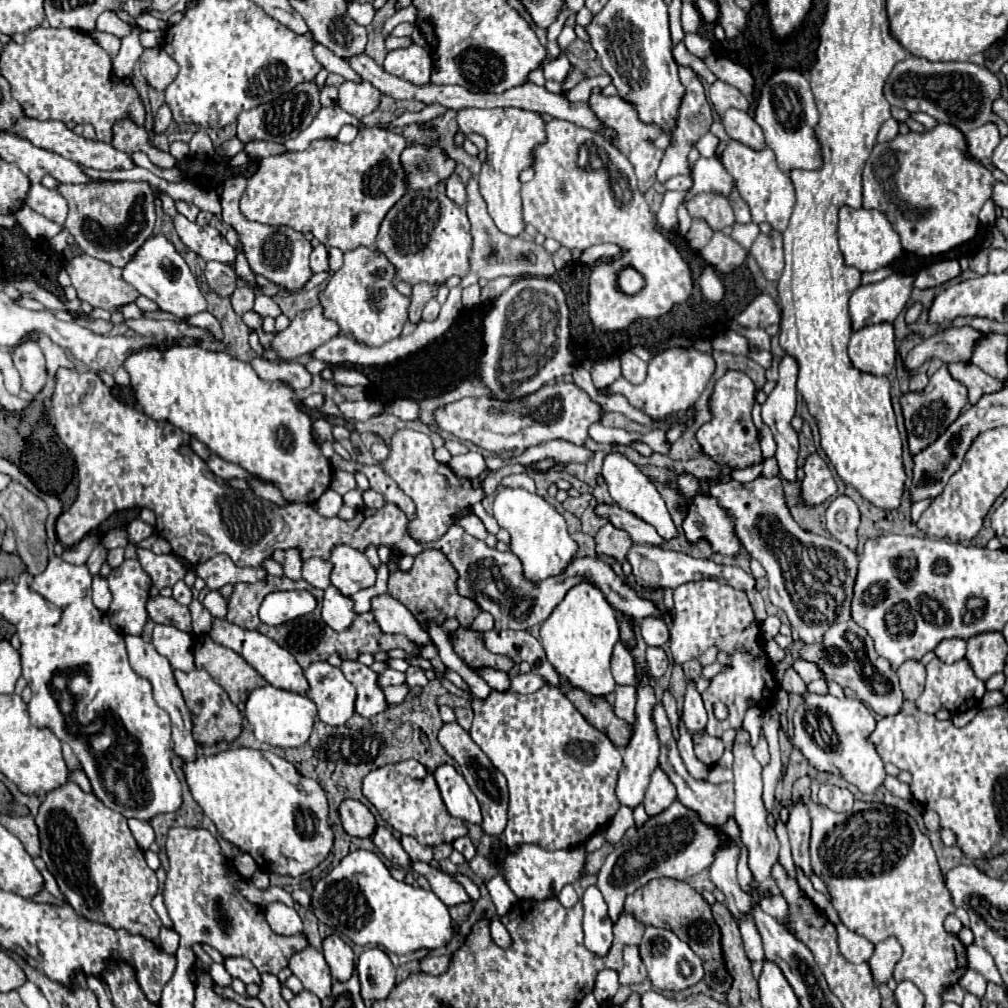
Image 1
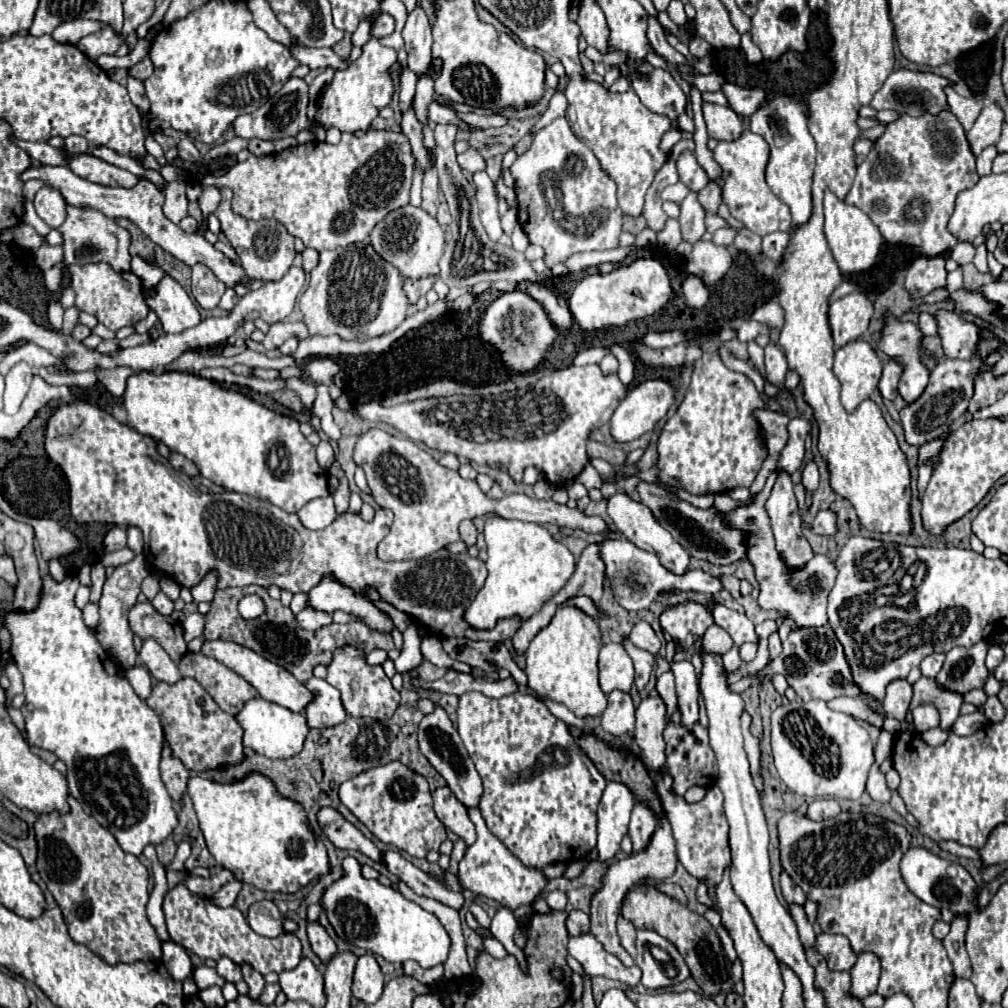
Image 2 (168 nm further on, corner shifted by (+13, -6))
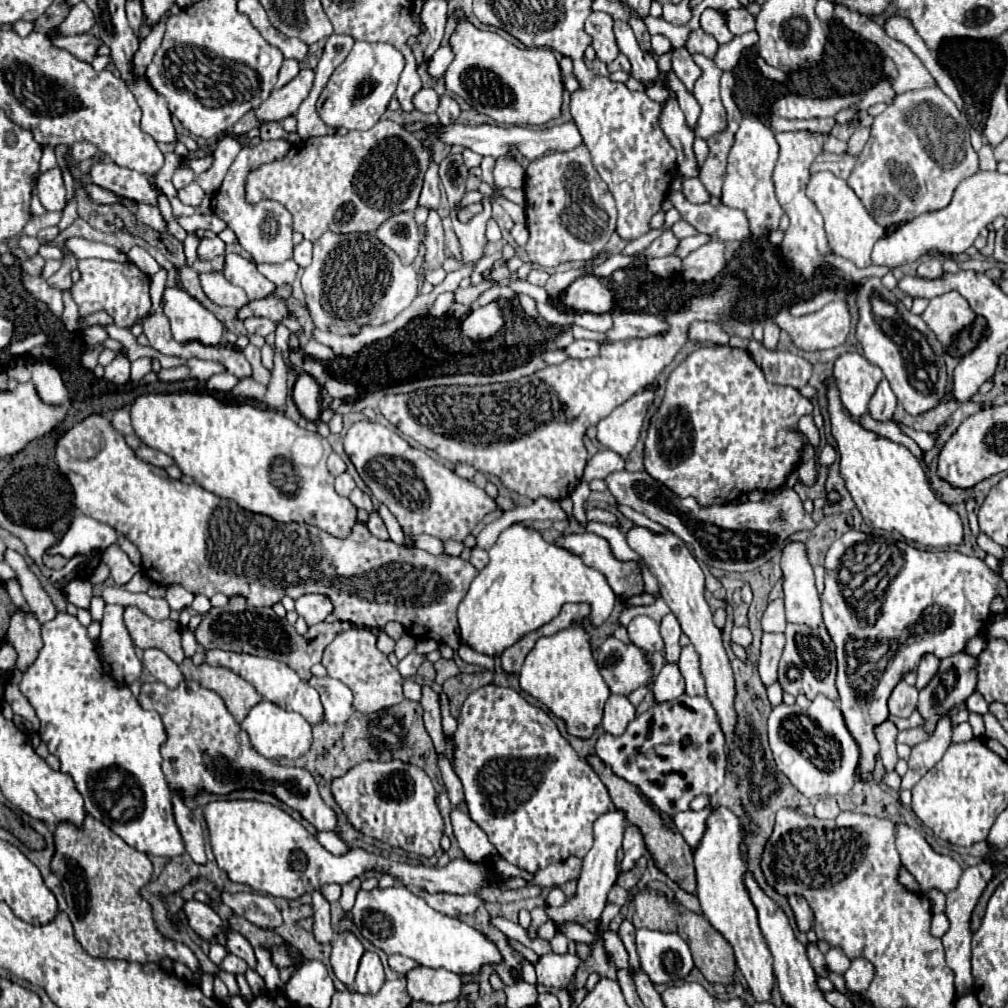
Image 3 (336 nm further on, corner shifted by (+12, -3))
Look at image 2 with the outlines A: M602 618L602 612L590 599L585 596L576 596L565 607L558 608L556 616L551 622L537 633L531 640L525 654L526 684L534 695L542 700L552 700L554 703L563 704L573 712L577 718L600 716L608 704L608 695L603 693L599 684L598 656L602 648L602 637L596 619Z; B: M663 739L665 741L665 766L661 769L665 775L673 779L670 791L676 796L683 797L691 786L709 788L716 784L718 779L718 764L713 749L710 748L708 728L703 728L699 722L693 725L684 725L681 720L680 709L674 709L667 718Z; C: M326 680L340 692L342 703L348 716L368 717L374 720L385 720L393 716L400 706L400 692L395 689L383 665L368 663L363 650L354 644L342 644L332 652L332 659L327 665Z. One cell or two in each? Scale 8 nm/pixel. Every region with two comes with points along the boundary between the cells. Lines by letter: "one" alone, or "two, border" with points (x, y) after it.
A: two, border (569, 603), (583, 611), (596, 618)
B: one
C: one

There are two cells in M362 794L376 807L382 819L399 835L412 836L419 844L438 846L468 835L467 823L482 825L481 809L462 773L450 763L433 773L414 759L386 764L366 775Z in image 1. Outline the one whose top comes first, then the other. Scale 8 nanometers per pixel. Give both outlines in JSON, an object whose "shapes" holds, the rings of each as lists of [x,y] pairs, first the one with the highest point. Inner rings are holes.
{"shapes":[[[[414,759],[372,770],[362,782],[362,794],[376,807],[381,818],[394,832],[412,836],[419,844],[430,847],[446,842],[452,844],[458,838],[468,835],[467,823],[451,816],[444,805],[433,773]]],[[[445,763],[434,769],[433,776],[451,816],[460,818],[465,823],[482,825],[483,818],[478,800],[462,773],[452,764]]]]}

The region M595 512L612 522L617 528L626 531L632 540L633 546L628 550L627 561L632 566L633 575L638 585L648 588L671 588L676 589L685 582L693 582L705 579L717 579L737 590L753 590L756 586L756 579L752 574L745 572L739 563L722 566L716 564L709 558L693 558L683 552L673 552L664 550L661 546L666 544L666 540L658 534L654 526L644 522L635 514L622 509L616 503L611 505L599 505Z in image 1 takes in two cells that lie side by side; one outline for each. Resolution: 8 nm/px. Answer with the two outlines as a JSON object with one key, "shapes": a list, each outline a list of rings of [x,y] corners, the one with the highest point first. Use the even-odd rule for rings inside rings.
{"shapes":[[[[616,503],[611,505],[599,505],[595,512],[612,522],[617,528],[626,531],[633,544],[646,544],[652,546],[664,546],[666,540],[658,534],[654,526],[644,522],[635,514],[622,509]]],[[[633,544],[628,550],[627,561],[632,566],[633,575],[638,585],[648,588],[676,589],[685,582],[705,579],[717,579],[737,590],[753,590],[756,579],[752,574],[745,572],[739,563],[722,566],[709,558],[693,558],[683,552],[664,550],[661,546]]]]}

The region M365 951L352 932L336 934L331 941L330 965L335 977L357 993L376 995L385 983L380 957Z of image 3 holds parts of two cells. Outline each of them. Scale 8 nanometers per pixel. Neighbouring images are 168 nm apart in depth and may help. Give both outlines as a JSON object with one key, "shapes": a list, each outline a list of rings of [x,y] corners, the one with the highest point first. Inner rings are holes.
{"shapes":[[[[352,932],[336,934],[331,941],[330,965],[335,977],[350,987],[355,981],[365,949]]],[[[369,950],[364,952],[364,956],[360,958],[355,981],[351,984],[350,989],[357,993],[370,995],[376,995],[380,991],[385,983],[385,969],[378,956]]]]}

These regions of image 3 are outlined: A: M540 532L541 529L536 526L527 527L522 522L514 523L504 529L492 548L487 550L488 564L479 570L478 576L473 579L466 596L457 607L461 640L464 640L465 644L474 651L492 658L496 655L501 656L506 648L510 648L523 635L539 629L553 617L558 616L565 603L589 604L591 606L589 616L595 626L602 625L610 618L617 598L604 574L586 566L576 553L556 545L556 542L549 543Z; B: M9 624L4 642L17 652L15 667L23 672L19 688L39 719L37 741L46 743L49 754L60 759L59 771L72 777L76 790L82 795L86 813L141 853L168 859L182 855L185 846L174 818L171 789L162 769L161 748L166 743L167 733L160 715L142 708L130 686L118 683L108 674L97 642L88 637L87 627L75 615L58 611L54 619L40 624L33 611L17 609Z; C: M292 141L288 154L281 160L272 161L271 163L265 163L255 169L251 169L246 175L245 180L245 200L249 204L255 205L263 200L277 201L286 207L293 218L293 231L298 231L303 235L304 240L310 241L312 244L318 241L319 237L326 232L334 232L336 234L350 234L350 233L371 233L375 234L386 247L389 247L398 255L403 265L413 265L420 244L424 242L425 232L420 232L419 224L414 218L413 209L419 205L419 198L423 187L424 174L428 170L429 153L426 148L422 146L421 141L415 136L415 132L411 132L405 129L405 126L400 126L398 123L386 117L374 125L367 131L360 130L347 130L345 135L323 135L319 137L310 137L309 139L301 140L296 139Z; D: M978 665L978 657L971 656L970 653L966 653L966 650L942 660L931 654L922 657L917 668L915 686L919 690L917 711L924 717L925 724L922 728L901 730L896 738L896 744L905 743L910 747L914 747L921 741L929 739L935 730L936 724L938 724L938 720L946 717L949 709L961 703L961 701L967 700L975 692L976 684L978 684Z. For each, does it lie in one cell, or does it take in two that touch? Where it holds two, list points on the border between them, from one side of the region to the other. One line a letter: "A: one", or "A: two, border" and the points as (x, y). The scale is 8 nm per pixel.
A: one
B: two, border (41, 624), (40, 638), (42, 646), (37, 652), (35, 659), (23, 672)
C: two, border (412, 210), (402, 210), (390, 216), (375, 233)
D: two, border (941, 660), (933, 677), (919, 690)

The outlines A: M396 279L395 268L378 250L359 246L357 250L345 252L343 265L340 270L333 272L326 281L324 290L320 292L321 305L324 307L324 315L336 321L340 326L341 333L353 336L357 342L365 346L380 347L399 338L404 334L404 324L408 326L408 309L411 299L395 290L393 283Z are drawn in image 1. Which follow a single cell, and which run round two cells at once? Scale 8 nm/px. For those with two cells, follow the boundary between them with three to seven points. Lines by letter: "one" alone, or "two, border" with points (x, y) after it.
A: one

